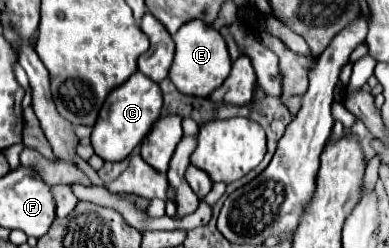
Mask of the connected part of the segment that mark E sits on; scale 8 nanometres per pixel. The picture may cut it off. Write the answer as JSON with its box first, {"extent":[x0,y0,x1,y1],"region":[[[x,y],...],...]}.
{"extent":[168,19,230,97],"region":[[[192,19],[184,23],[172,39],[176,43],[176,55],[174,55],[168,77],[182,93],[196,95],[196,97],[208,97],[230,75],[230,55],[228,55],[224,37],[212,25]]]}

